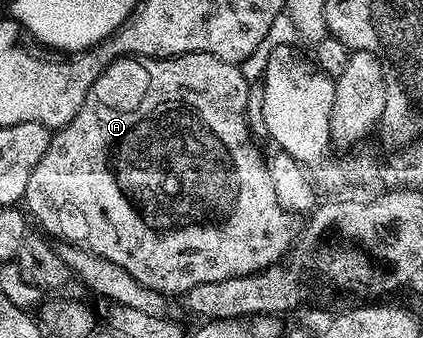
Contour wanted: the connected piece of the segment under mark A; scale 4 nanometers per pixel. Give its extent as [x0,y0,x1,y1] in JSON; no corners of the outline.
[24,52,300,298]

